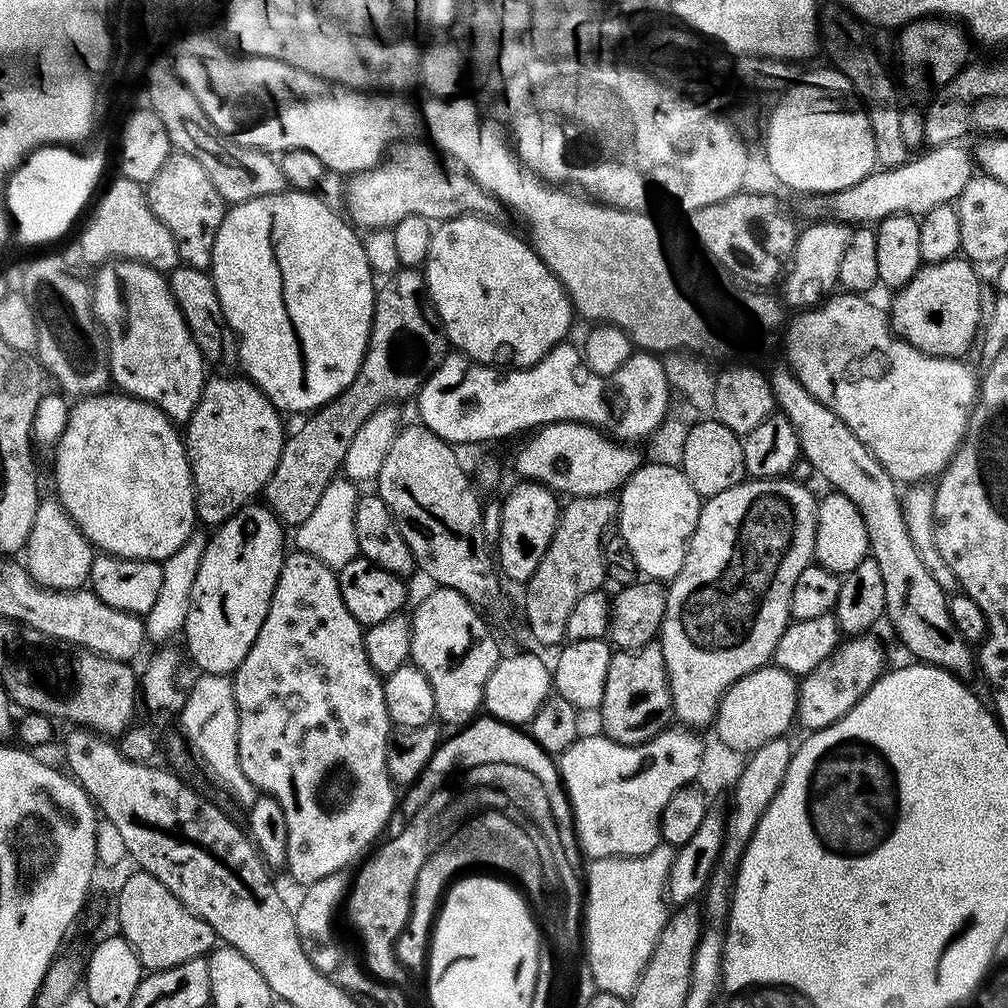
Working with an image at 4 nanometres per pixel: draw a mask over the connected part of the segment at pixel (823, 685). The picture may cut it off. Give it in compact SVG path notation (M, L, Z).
M861 634L855 638L848 638L832 653L832 657L803 677L798 684L798 720L804 723L808 730L825 728L838 722L843 716L865 696L884 675L884 648L875 640L875 635Z

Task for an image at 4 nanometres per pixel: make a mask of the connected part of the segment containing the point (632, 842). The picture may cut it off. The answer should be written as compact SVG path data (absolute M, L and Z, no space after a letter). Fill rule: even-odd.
M669 727L644 744L622 745L608 736L581 735L558 756L560 779L572 804L576 818L576 835L580 838L580 851L592 860L605 860L608 856L644 856L655 850L660 839L660 815L666 810L666 802L674 798L680 788L693 783L699 777L705 745L695 731Z

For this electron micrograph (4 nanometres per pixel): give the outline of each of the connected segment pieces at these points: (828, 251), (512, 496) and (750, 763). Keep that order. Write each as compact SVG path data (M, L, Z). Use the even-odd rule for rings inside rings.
M822 218L812 224L809 228L804 227L799 231L796 239L796 249L792 252L791 261L782 277L784 292L782 299L785 305L796 307L796 310L812 310L824 303L837 291L840 275L839 268L842 267L842 258L846 255L846 249L850 246L854 228L851 223L841 222L835 218Z
M520 482L520 485L502 500L501 530L498 537L498 568L505 577L527 582L542 562L556 533L562 504L557 493L539 482Z
M781 738L766 742L766 746L762 746L745 759L744 769L734 787L736 794L732 798L732 813L729 811L726 816L724 849L720 852L719 867L725 868L728 874L735 873L740 860L744 857L746 846L760 822L760 816L770 806L774 794L778 794L786 778L786 770L792 762L793 753L794 744L791 744L788 738Z

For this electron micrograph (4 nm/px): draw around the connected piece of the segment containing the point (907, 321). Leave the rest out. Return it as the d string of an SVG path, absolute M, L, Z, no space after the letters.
M953 258L924 264L906 282L906 286L895 293L890 307L890 319L893 329L901 340L910 346L914 346L919 352L927 356L950 356L953 358L963 357L968 347L975 345L978 333L982 328L982 317L980 308L980 290L982 281L978 273L977 265L967 258Z

